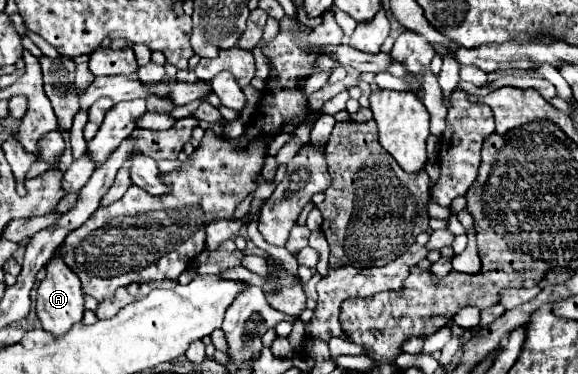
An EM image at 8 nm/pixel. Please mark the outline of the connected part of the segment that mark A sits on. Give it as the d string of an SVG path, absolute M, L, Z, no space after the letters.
M61 249L55 251L55 255L49 259L49 263L45 265L47 275L45 279L39 283L37 287L37 317L43 325L45 331L53 333L53 335L63 335L65 331L71 329L73 323L81 321L83 311L85 311L85 297L83 297L83 289L81 289L81 281L79 277L65 265L65 261L61 261Z

